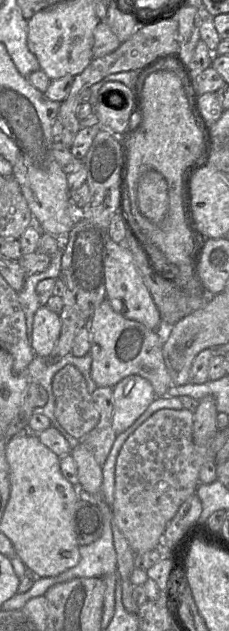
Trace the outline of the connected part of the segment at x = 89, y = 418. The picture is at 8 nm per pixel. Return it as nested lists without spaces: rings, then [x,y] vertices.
[[[66,365],[53,376],[52,392],[55,418],[68,434],[81,439],[97,425],[99,411],[75,366]]]

